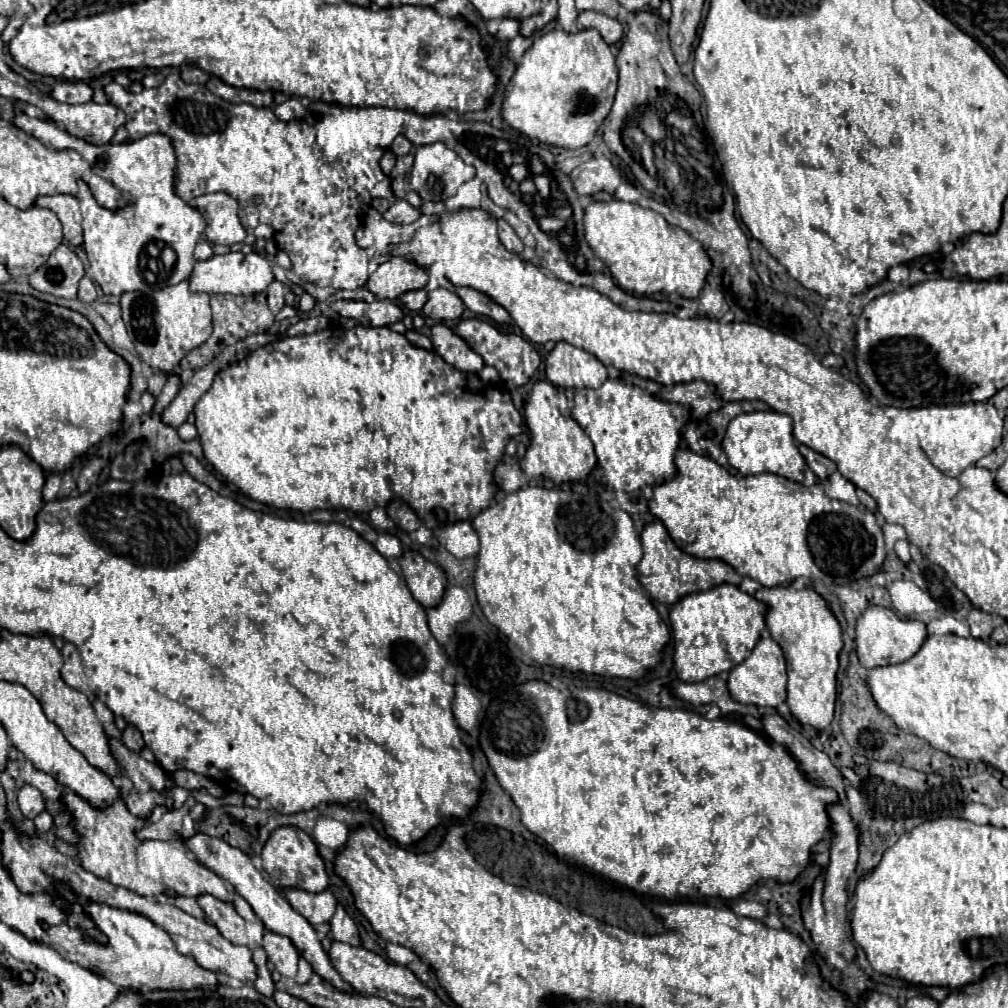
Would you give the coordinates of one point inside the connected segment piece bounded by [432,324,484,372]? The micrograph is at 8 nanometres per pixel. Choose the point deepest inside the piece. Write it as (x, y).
(448, 346)

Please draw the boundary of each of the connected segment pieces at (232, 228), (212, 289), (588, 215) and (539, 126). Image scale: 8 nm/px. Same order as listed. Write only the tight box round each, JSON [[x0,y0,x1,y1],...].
[[190,194,246,246],[190,252,274,296],[584,200,712,298],[500,30,618,150]]

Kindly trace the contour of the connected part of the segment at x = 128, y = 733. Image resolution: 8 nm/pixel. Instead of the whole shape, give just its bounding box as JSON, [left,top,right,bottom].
[120,726,144,752]

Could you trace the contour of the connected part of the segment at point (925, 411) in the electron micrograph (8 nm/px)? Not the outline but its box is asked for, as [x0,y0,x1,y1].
[884,402,1004,476]

